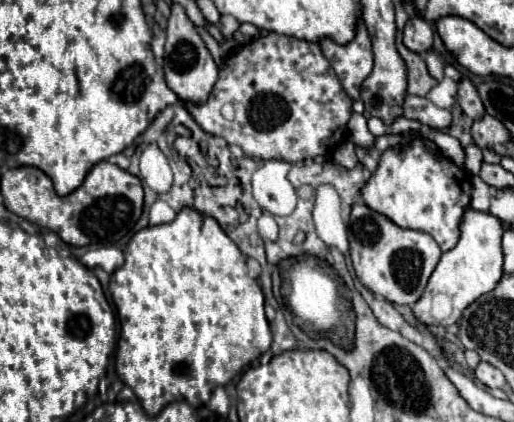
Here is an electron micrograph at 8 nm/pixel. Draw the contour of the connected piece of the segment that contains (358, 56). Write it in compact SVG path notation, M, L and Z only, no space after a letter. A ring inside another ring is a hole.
M364 22L358 24L356 38L350 44L340 46L326 38L320 42L320 48L322 48L324 56L330 60L332 68L334 68L338 80L342 82L344 90L348 92L348 96L352 100L358 100L360 84L372 72L372 66L374 66L372 44L370 44L370 36L366 32Z

